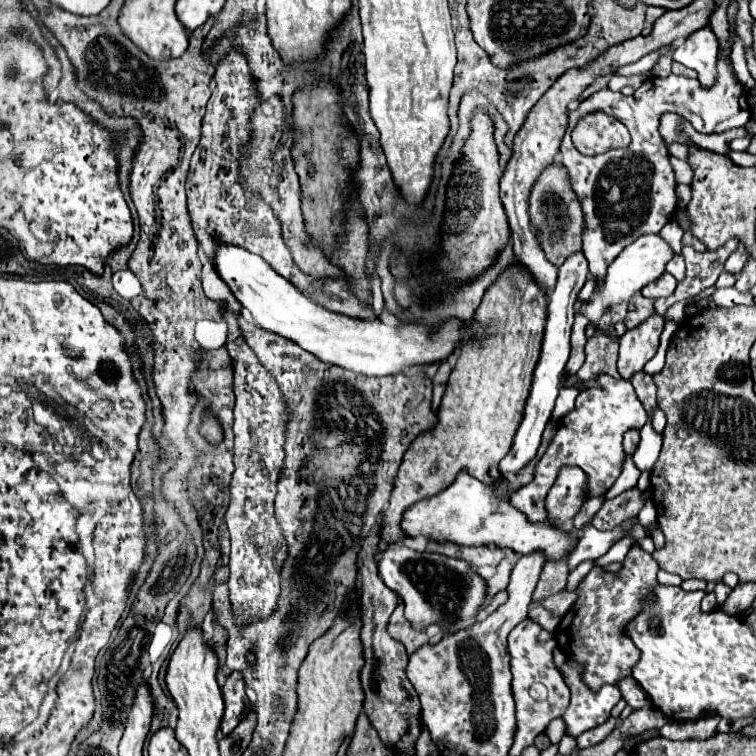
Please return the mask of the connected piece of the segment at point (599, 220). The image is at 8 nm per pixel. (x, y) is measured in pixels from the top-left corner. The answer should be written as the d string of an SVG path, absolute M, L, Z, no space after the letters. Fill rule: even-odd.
M719 44L717 54L717 80L713 86L703 86L699 80L681 78L671 74L669 78L647 78L633 96L623 96L609 88L599 90L579 104L577 110L569 112L569 128L561 142L561 162L569 172L571 188L583 208L583 252L589 260L591 274L603 280L603 272L615 256L633 240L643 234L657 234L671 218L677 208L675 176L669 164L669 152L659 136L659 118L665 112L674 112L684 117L693 128L703 134L721 134L729 128L745 126L751 118L747 102L747 90L739 82L733 64L723 56ZM589 112L605 112L621 120L631 134L631 144L621 150L609 150L599 156L583 156L571 142L571 130Z

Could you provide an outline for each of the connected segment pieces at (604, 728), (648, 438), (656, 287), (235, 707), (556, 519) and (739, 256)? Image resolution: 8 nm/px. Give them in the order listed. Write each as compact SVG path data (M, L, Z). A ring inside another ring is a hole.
M611 716L607 722L599 724L597 728L591 728L591 730L583 732L581 736L577 736L577 746L579 746L579 748L589 748L589 746L599 744L601 740L605 740L605 738L615 730L615 726L617 726L617 718Z
M647 422L641 428L641 442L633 454L633 460L637 464L637 468L643 470L651 470L657 462L661 454L661 436L651 428L651 422Z
M665 272L665 274L661 274L655 282L647 284L647 286L641 290L641 294L643 294L645 298L667 298L667 296L671 296L671 294L675 292L675 288L677 288L677 280L675 280L669 272Z
M231 672L223 684L223 700L225 700L225 714L221 720L221 732L227 736L233 728L243 720L249 698L245 694L245 682L239 672Z
M563 466L547 496L547 522L561 530L587 502L587 474L579 466Z
M739 246L739 248L727 258L725 270L727 270L729 274L735 274L735 276L737 276L737 274L743 270L745 262L747 262L747 252L743 252L743 246Z

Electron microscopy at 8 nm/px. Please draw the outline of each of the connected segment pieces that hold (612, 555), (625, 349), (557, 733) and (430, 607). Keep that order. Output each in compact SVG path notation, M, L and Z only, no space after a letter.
M625 537L617 541L609 551L595 561L595 565L605 566L614 562L623 562L631 547L625 547Z
M653 314L649 316L645 322L641 322L637 328L627 330L621 338L619 338L619 374L621 378L629 380L629 376L633 372L643 370L643 366L655 356L657 348L659 348L659 338L663 332L663 316L661 314Z
M555 718L555 720L549 724L549 728L547 728L545 732L547 732L547 736L551 738L551 742L557 744L557 742L561 740L561 736L565 734L565 722L563 722L561 718Z
M397 542L381 546L377 564L383 582L403 598L405 618L415 630L427 630L431 624L439 624L449 636L477 624L479 610L487 600L487 582L471 562L443 554L415 552Z

